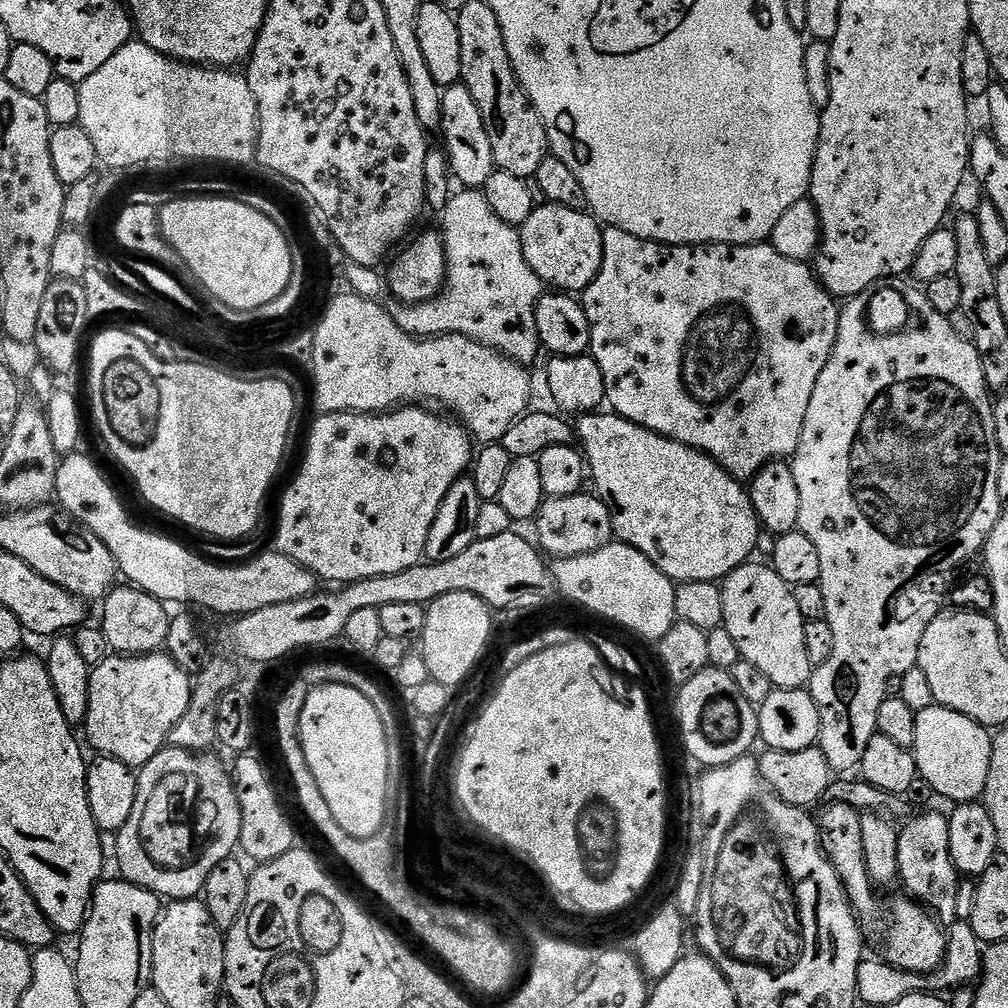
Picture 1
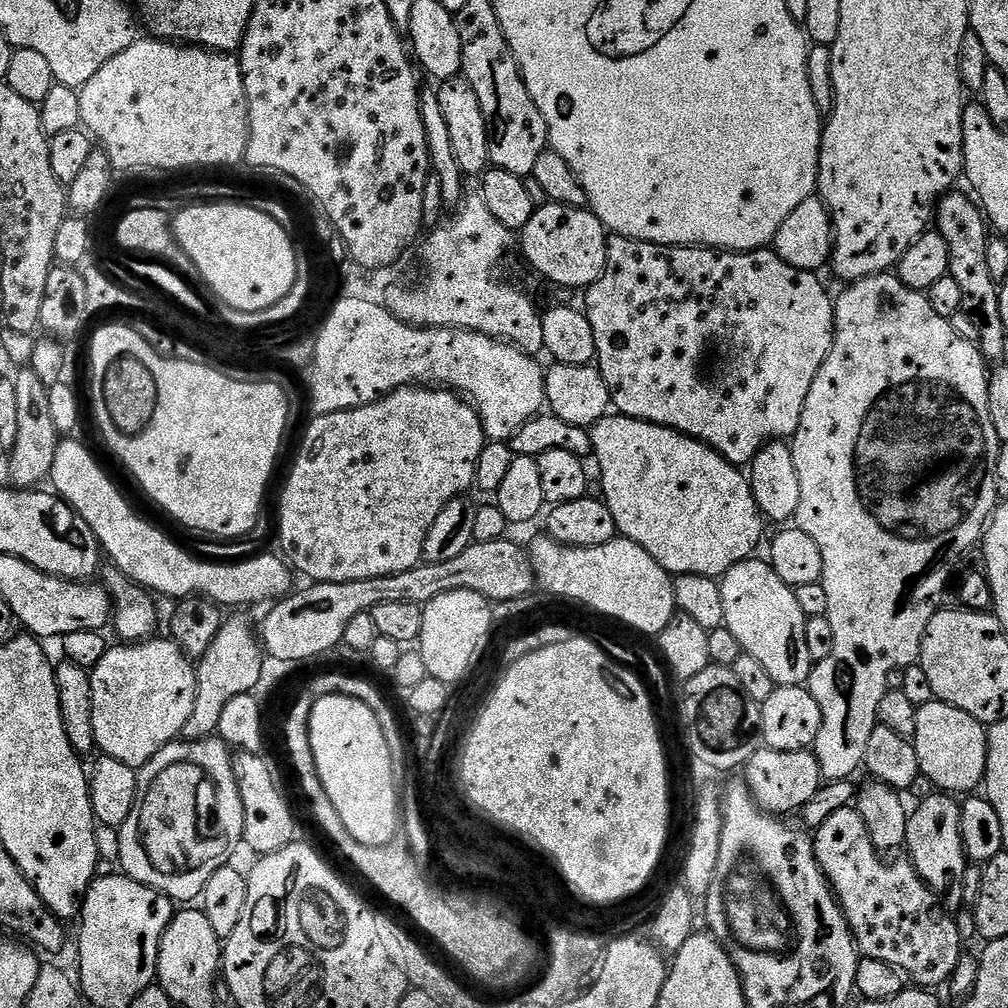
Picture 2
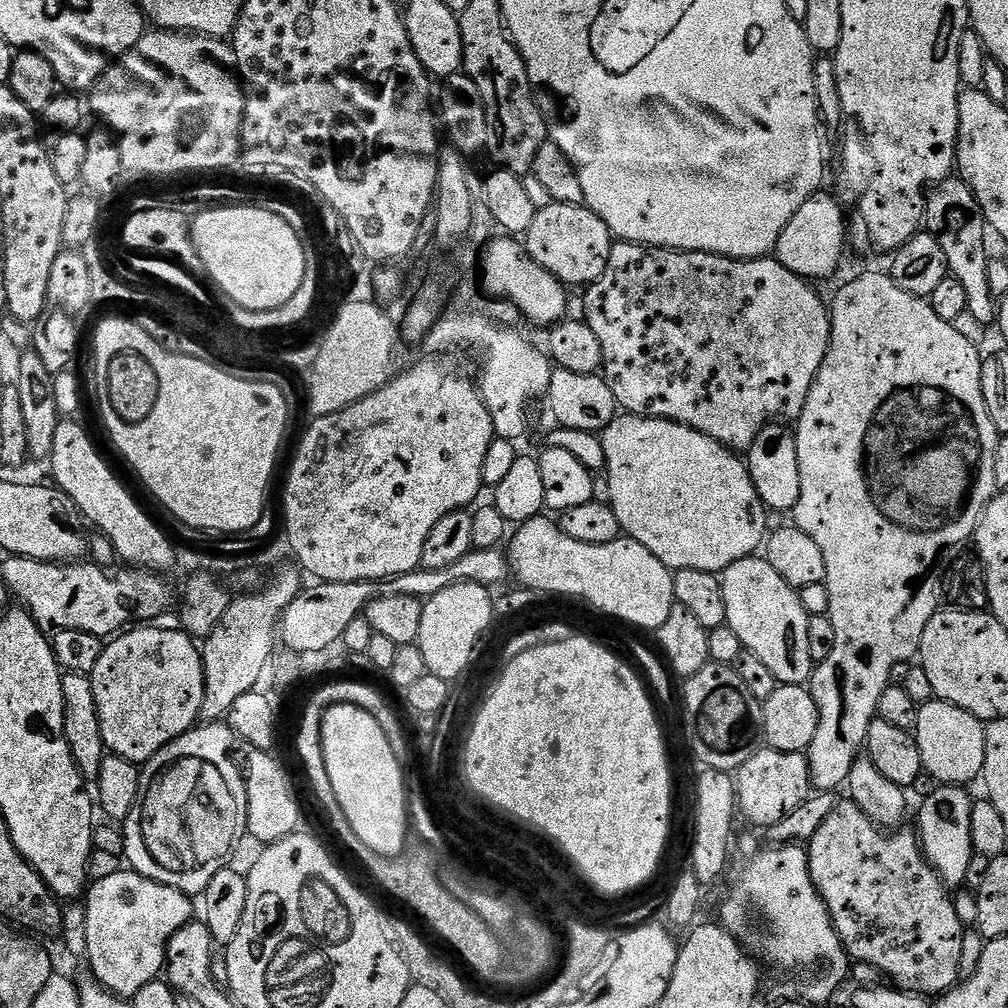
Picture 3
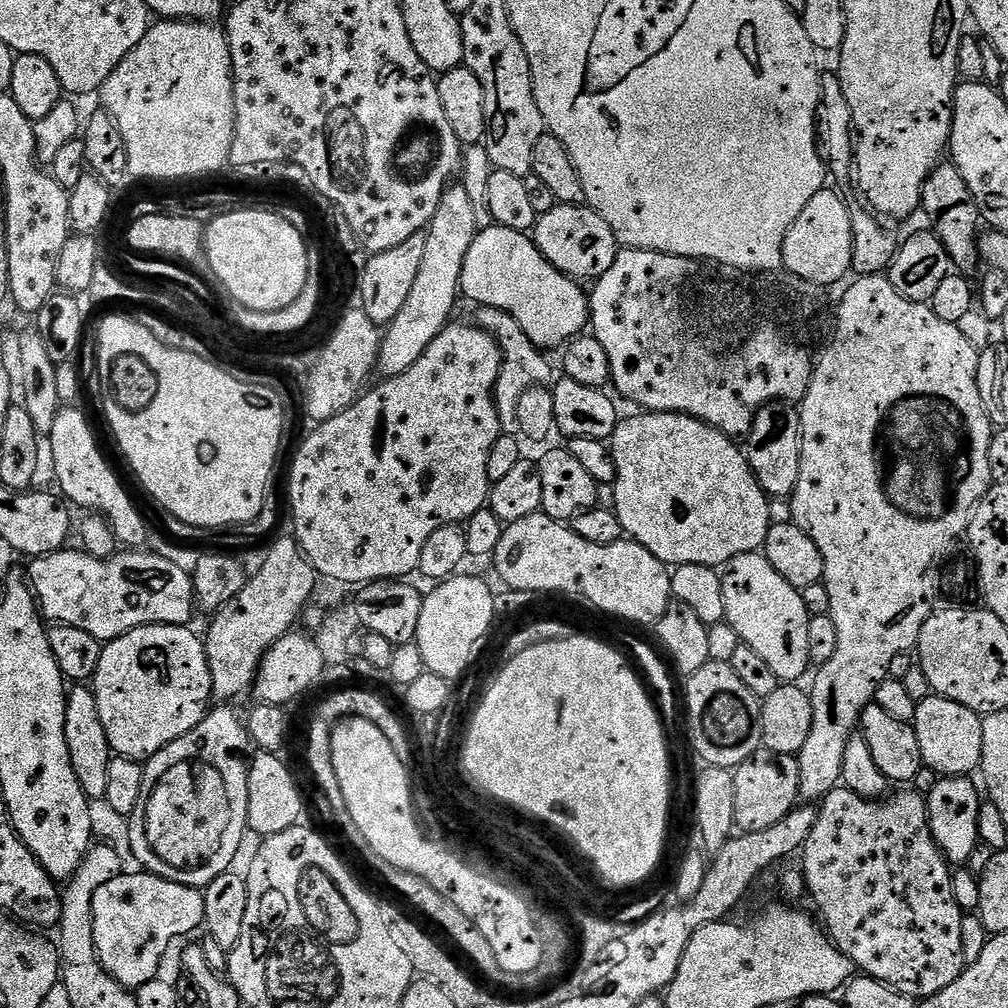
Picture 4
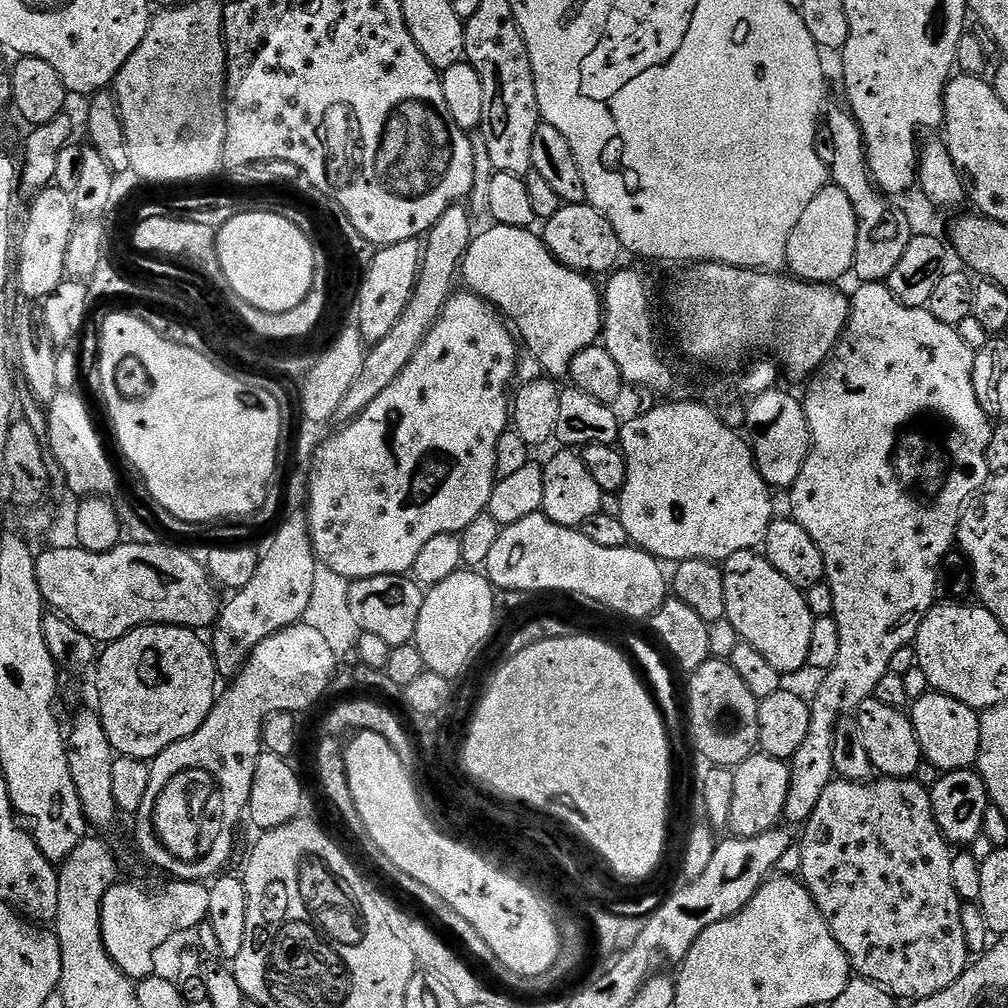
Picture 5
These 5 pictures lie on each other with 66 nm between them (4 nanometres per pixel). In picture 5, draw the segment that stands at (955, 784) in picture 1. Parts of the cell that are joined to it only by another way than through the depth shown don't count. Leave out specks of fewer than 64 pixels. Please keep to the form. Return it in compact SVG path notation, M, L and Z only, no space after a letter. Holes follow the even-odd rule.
M930 690L922 698L911 701L910 719L920 743L923 759L938 766L941 773L972 768L979 761L982 729L977 709L966 706L946 694Z

